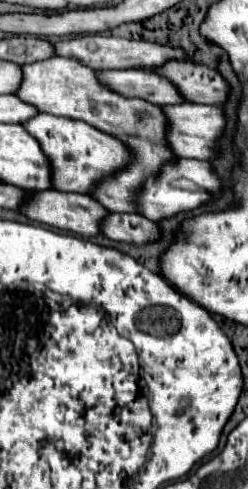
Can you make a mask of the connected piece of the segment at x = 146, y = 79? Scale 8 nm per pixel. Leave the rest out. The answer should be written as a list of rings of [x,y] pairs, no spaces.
[[[98,71],[98,77],[124,97],[140,97],[158,105],[178,105],[186,101],[172,81],[154,71]]]

